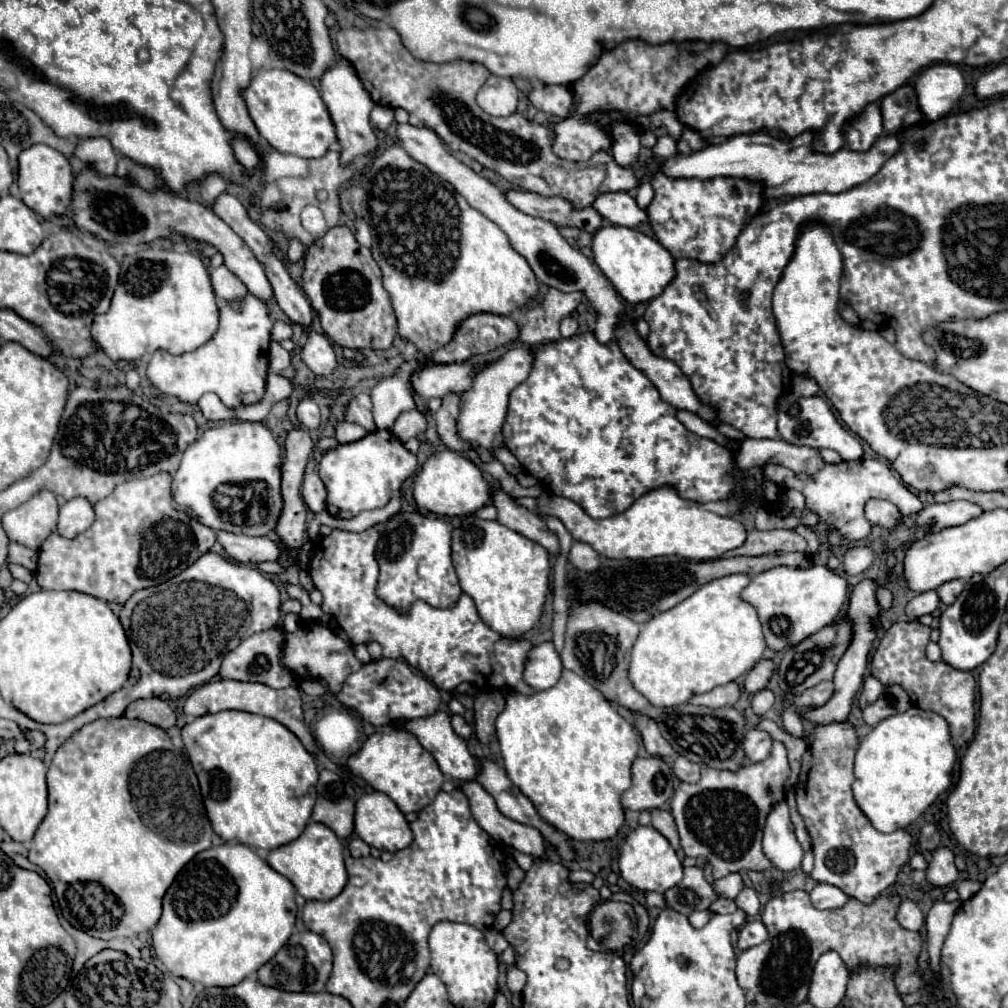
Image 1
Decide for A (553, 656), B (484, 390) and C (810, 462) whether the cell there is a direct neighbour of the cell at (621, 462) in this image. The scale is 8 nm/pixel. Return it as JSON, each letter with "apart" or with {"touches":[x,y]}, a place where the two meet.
{"A":"apart","B":{"touches":[509,397]},"C":{"touches":[733,459]}}

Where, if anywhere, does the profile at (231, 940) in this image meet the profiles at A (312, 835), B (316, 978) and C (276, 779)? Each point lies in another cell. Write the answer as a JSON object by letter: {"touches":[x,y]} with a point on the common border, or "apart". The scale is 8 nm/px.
{"A":{"touches":[282,874]},"B":{"touches":[275,953]},"C":{"touches":[238,842]}}

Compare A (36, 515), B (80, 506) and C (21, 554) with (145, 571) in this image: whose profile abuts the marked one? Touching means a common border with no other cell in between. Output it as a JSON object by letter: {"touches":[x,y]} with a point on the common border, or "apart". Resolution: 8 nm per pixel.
{"A":{"touches":[46,538]},"B":{"touches":[80,532]},"C":{"touches":[37,561]}}

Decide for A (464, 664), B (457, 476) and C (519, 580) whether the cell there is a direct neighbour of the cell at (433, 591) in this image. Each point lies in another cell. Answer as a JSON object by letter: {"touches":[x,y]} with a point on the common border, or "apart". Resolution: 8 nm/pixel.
{"A":{"touches":[414,600]},"B":{"touches":[433,514]},"C":{"touches":[453,563]}}

